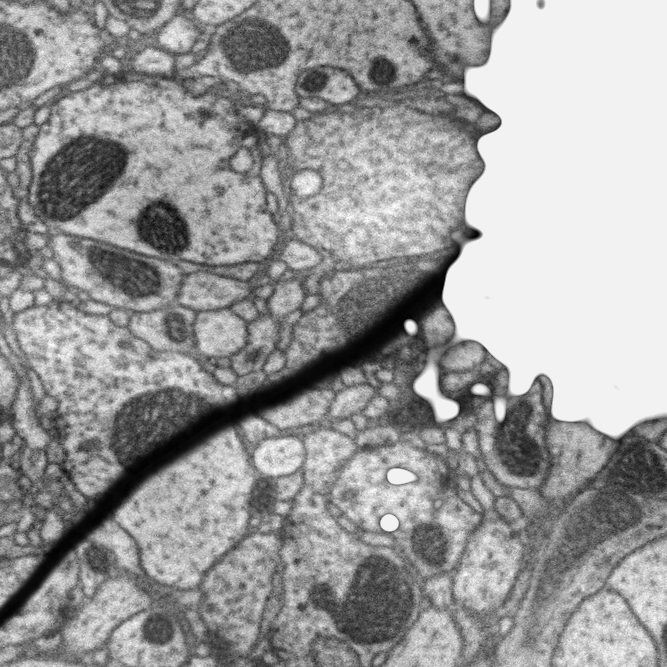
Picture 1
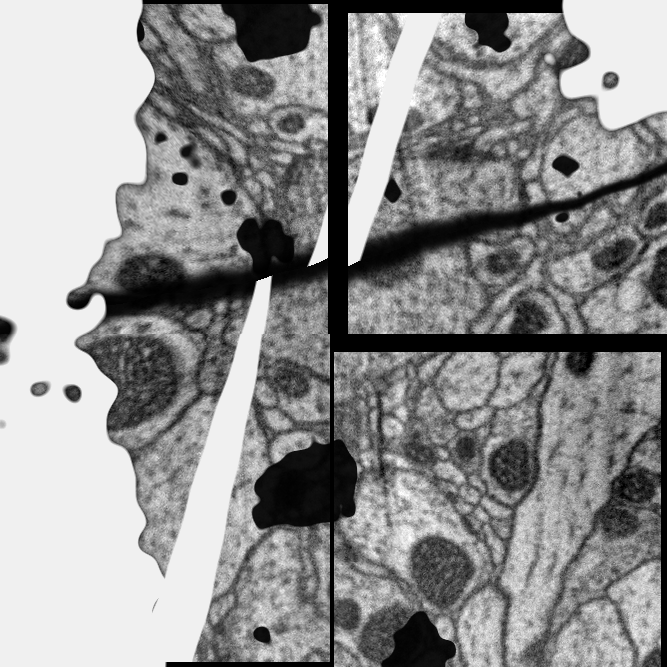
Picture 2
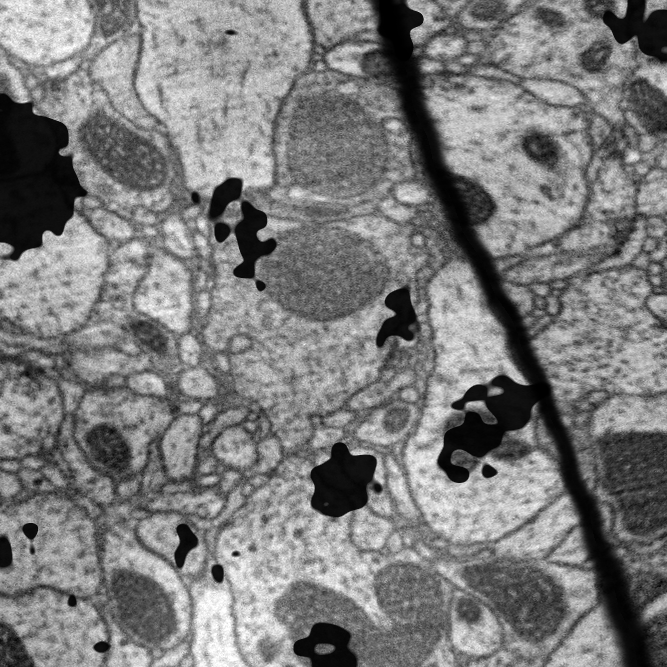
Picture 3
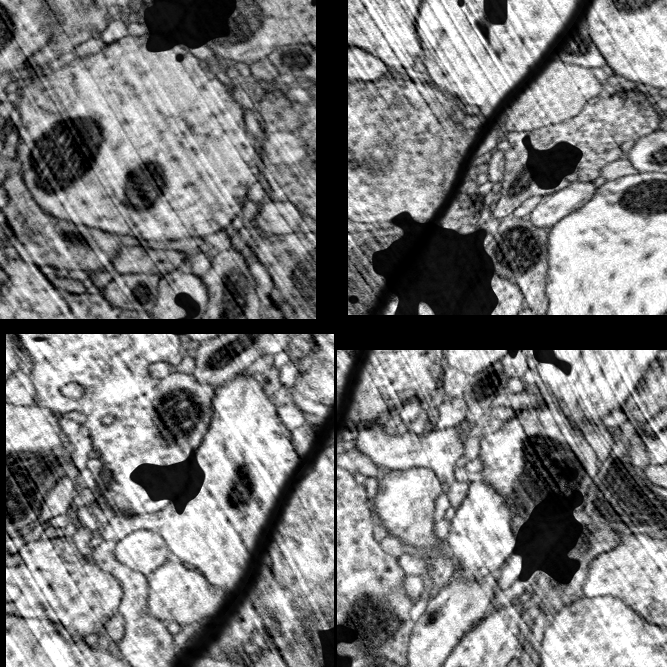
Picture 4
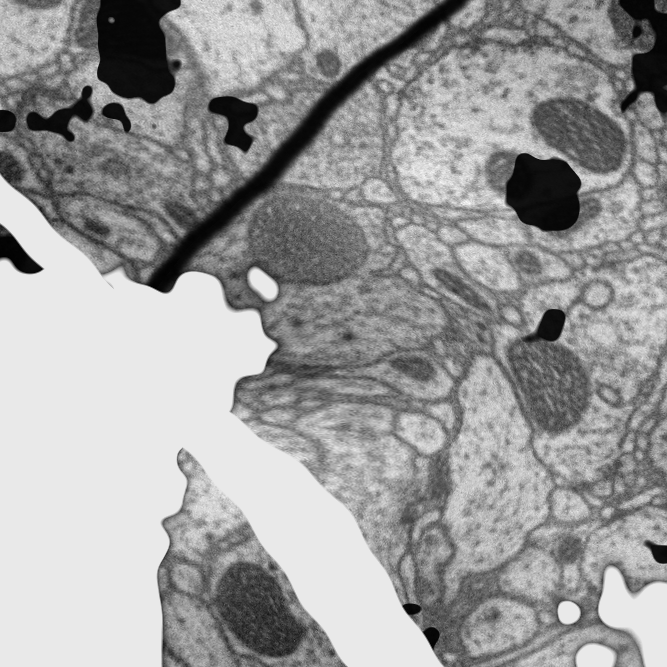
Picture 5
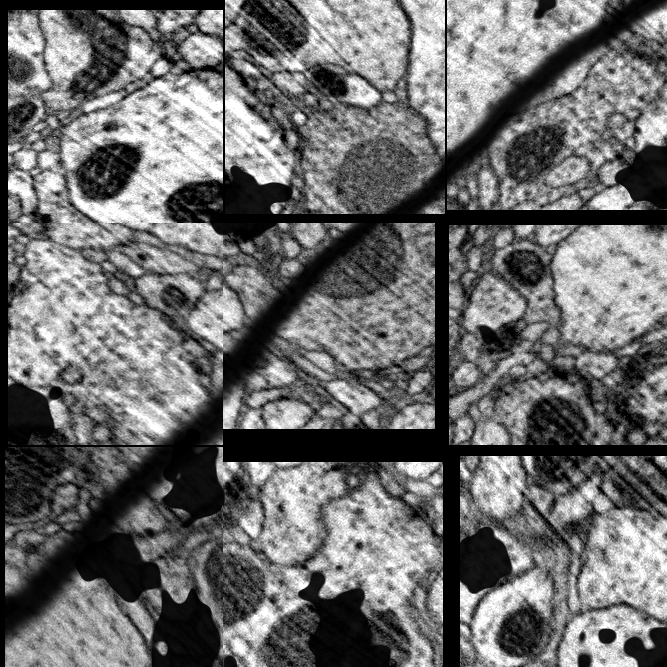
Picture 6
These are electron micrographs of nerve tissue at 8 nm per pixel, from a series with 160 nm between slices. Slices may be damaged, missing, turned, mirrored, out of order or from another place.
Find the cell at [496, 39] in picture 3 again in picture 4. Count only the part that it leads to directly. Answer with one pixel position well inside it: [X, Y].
[74, 16]

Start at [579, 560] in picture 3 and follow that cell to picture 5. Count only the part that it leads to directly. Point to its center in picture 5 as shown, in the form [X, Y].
[566, 506]

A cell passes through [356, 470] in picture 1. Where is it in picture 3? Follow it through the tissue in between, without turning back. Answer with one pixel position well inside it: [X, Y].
[234, 445]

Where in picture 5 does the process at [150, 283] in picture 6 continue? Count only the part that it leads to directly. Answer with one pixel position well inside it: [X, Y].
[532, 264]

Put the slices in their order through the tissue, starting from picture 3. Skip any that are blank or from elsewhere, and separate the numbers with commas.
3, 6, 4, 5, 1, 2

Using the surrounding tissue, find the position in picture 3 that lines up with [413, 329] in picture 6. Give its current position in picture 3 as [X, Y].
[251, 354]

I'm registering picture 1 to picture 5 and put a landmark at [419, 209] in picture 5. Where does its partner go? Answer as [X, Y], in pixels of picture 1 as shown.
[260, 272]

